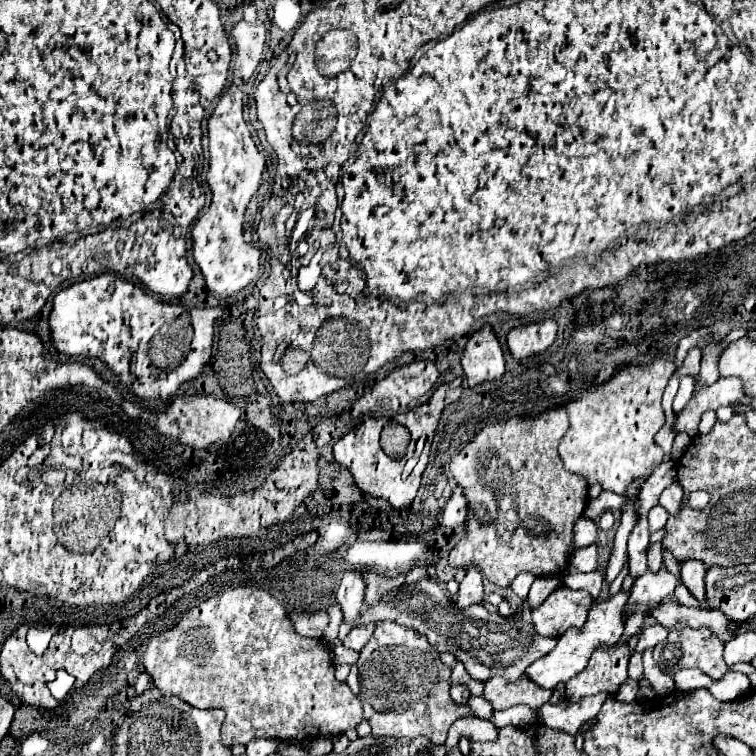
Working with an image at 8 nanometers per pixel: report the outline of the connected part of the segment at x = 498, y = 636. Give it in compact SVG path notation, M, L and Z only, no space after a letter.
M433 580L403 584L401 588L387 592L383 602L377 606L363 606L361 624L377 624L383 620L393 620L421 632L439 652L451 652L459 662L463 662L471 678L479 682L495 676L515 682L531 662L551 652L557 644L557 638L537 636L529 622L515 620L511 616L503 618L499 614L489 614L483 604L473 604L469 610L457 608L447 592Z

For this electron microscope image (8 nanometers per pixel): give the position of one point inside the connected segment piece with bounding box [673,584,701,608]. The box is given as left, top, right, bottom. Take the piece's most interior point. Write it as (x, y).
(681, 594)

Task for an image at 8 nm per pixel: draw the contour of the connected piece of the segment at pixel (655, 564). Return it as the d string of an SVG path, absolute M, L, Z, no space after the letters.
M651 544L651 546L647 546L647 560L649 560L649 570L651 570L651 572L659 572L659 568L661 568L661 564L663 564L661 544Z

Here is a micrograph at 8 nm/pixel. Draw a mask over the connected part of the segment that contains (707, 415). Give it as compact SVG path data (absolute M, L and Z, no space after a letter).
M711 410L703 412L701 420L699 420L699 434L709 434L709 430L715 426L715 422L717 422L715 412L711 412Z

